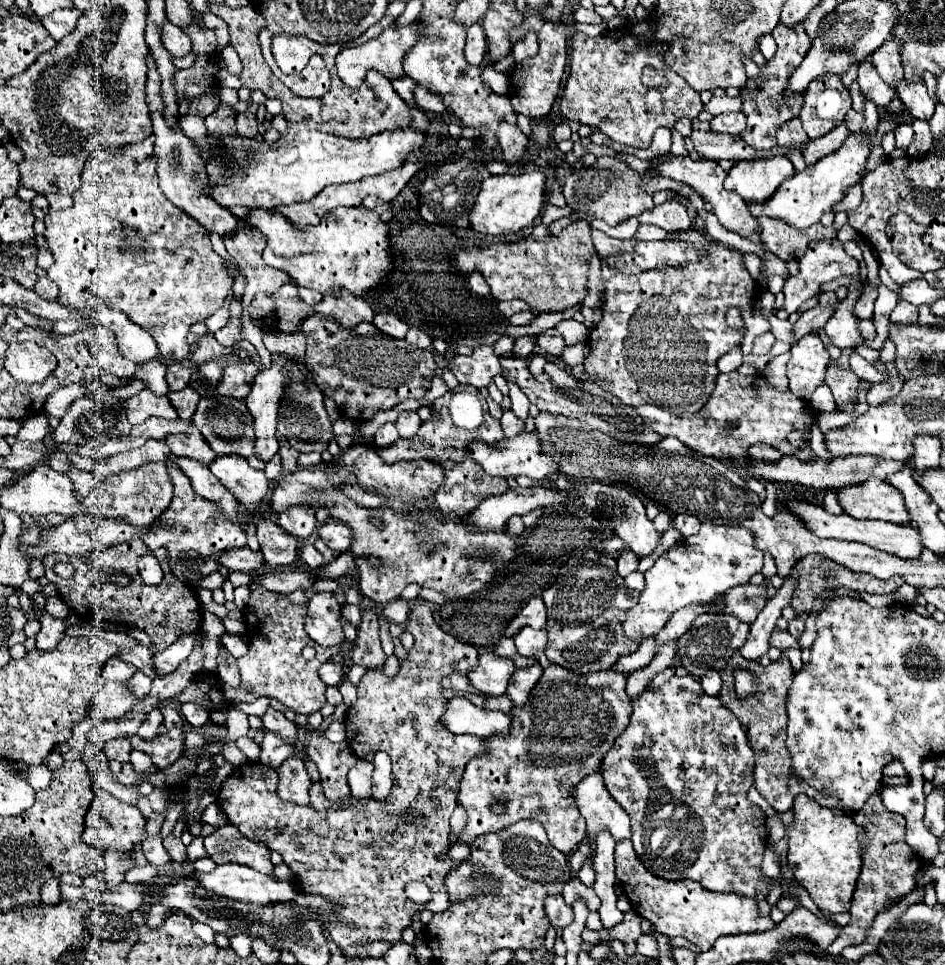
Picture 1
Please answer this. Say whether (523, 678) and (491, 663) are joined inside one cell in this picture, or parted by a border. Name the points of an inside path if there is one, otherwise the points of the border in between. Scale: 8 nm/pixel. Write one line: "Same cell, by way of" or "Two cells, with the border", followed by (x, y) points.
Two cells, with the border (506, 694), (508, 690), (509, 680), (513, 677), (513, 674), (515, 673), (515, 670), (517, 670), (518, 667)

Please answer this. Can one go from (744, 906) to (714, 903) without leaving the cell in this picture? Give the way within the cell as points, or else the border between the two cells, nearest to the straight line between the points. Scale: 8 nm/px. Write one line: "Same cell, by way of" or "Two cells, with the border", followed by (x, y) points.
Same cell, by way of (745, 908)

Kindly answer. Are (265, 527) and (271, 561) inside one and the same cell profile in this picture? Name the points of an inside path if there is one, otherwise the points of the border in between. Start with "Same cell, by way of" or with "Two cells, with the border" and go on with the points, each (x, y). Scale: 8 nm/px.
Same cell, by way of (269, 554)

